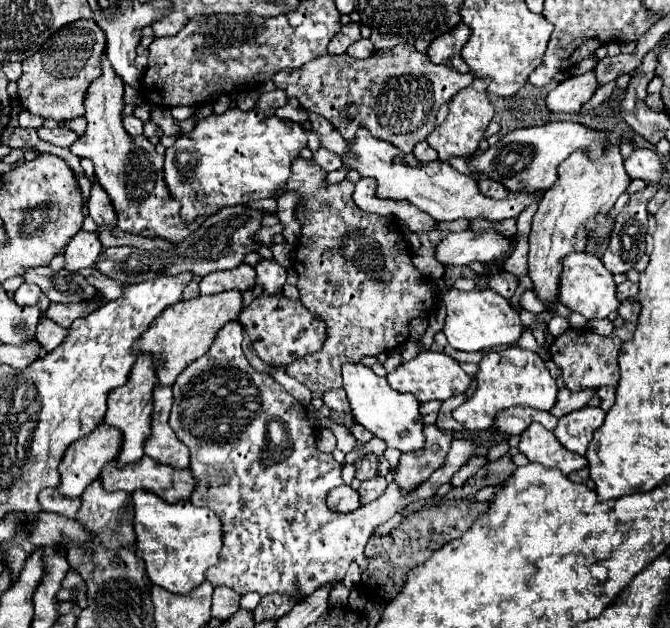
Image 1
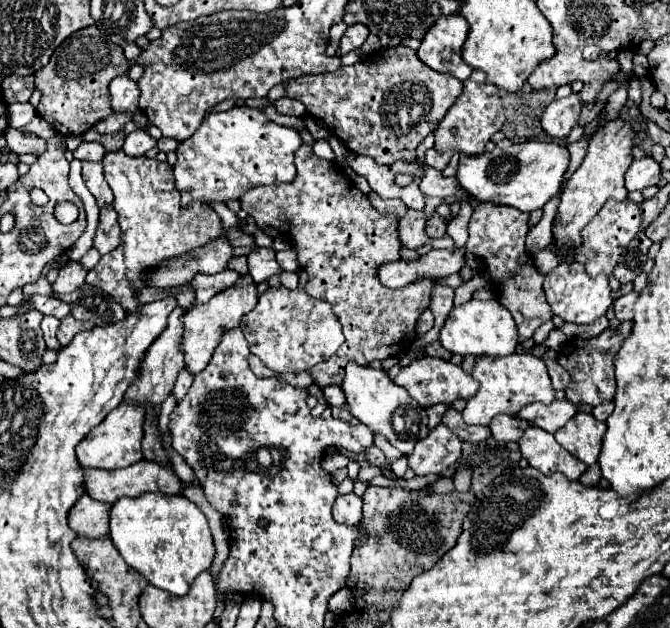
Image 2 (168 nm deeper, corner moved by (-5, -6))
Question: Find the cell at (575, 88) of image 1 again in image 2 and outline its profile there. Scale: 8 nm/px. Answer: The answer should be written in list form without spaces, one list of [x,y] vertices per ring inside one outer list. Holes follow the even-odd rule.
[[[570,94],[568,98],[556,98],[550,106],[546,106],[542,114],[542,130],[554,140],[566,138],[578,122],[580,108],[582,102],[578,94]]]

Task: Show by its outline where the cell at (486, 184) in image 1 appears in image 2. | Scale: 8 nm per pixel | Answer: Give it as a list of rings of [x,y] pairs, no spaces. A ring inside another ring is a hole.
[[[478,206],[470,218],[470,238],[466,250],[478,256],[486,264],[490,274],[490,284],[496,290],[496,300],[506,306],[518,328],[518,344],[532,338],[534,330],[552,318],[552,310],[544,298],[542,274],[536,270],[532,256],[526,254],[526,234],[528,234],[528,214],[520,210],[510,210],[502,206]]]

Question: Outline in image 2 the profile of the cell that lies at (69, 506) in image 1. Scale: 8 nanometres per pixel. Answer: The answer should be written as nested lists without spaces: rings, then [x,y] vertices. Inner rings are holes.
[[[84,494],[70,510],[70,526],[84,538],[108,538],[110,536],[110,506],[94,502]]]

